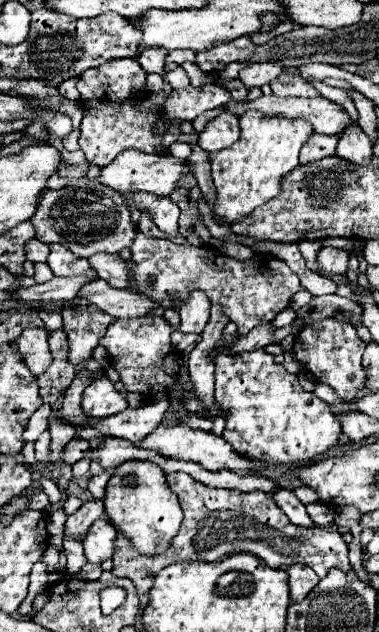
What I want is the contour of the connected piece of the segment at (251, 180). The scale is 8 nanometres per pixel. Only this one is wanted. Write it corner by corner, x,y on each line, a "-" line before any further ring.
248,110
240,116
240,138
228,150
212,152
212,178
218,190
214,212
228,224
248,216
256,206
266,204
280,192
280,176
298,166
300,148
314,134
312,124
300,118
262,116
262,112

